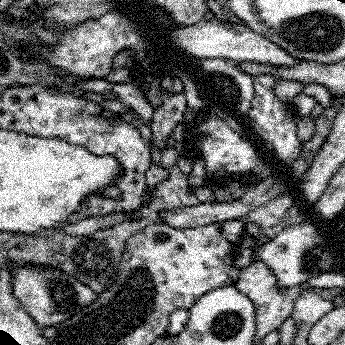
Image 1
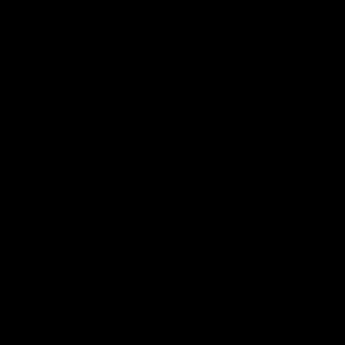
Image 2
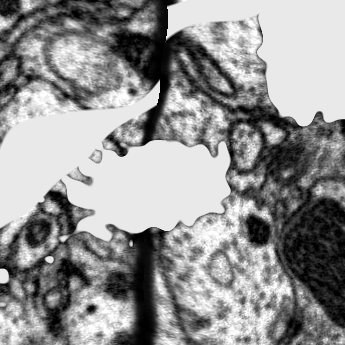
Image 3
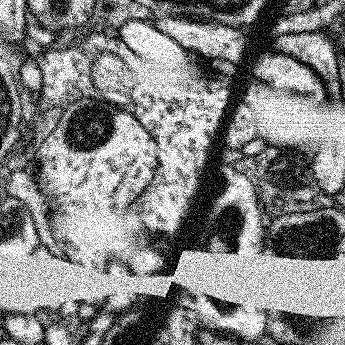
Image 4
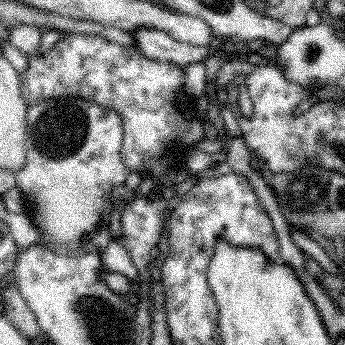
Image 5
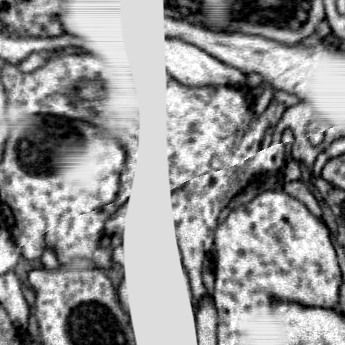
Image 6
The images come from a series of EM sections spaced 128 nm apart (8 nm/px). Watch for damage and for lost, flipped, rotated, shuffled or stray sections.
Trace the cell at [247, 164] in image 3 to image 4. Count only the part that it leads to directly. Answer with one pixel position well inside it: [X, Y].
[238, 123]

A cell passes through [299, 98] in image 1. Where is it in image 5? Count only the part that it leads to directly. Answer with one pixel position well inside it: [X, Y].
[26, 39]

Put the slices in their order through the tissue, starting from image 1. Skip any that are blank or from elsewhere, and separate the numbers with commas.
1, 5, 6, 4, 3

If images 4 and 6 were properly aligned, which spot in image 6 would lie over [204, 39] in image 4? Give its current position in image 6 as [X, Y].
[228, 43]

